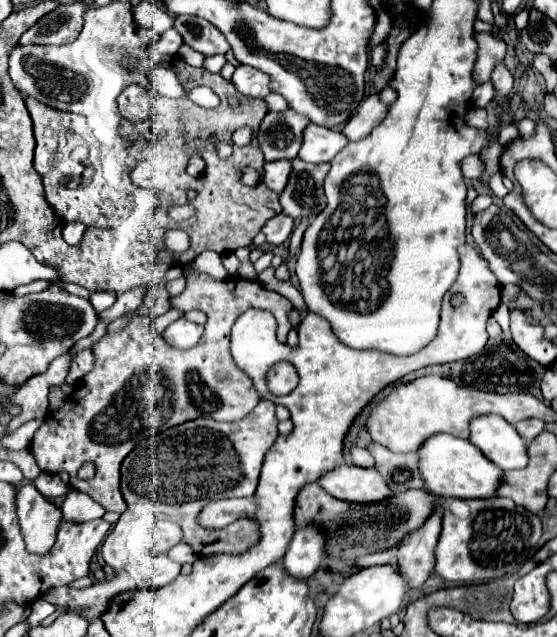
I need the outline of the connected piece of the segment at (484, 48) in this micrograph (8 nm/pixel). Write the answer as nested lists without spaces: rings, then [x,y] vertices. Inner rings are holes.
[[[476,34],[478,42],[478,56],[476,56],[476,84],[488,82],[492,76],[492,68],[504,60],[506,54],[506,44],[492,34]]]

